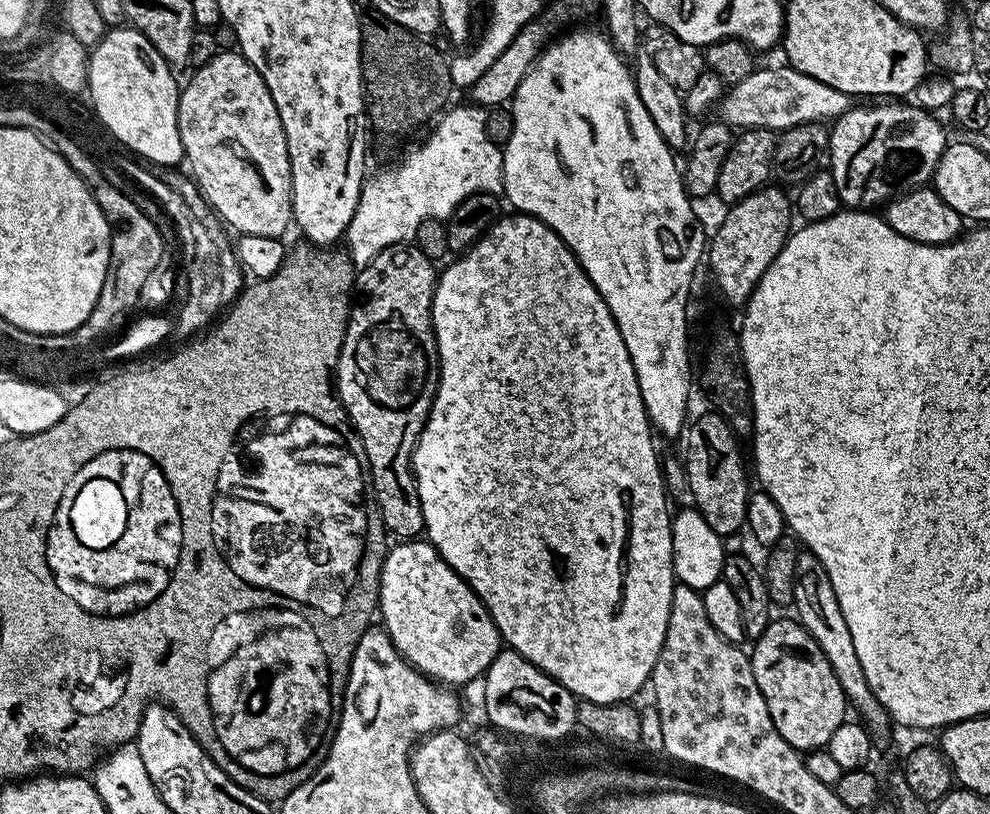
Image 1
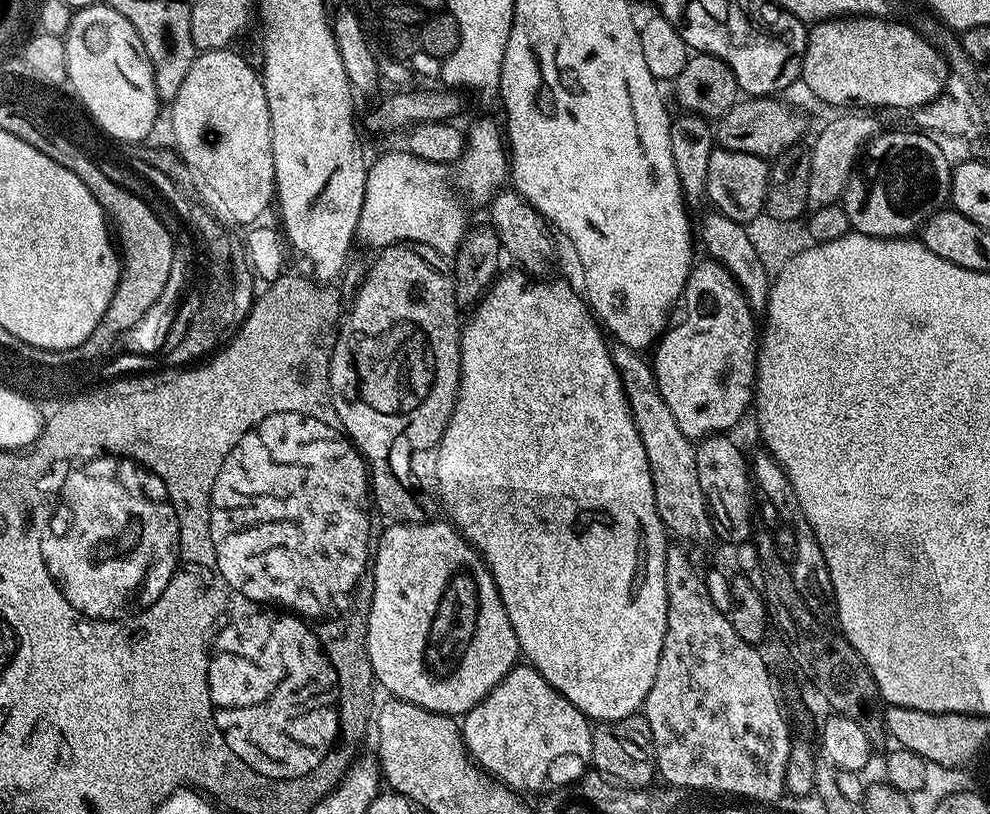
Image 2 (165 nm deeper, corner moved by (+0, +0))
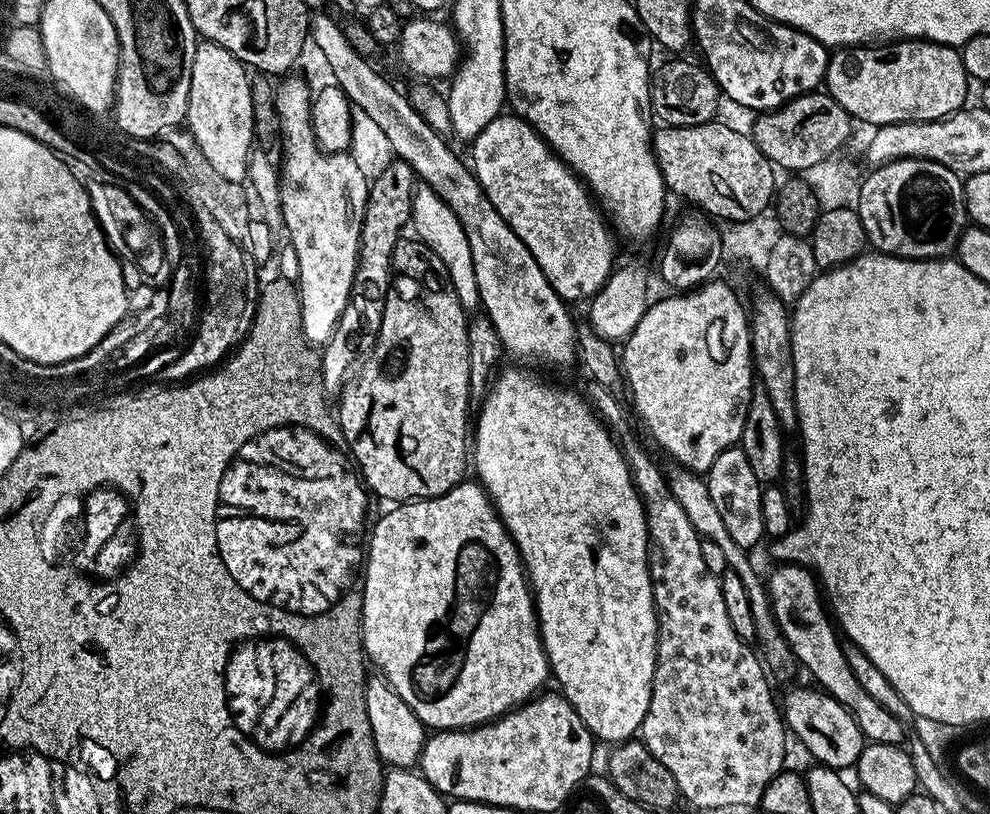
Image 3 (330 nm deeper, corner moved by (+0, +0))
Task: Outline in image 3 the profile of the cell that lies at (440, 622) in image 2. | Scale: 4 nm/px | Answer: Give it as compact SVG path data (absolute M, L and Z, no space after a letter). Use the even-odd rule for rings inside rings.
M462 482L458 486L454 486L446 494L442 494L438 498L430 498L429 500L414 500L411 502L400 502L392 508L376 525L371 525L370 539L366 544L366 567L364 568L364 605L360 611L360 627L364 633L364 651L377 664L379 675L383 677L386 683L401 696L402 701L417 715L421 722L432 730L463 730L465 728L475 728L481 724L486 724L490 720L496 720L505 712L511 712L514 708L519 708L527 700L533 699L541 691L540 688L547 680L550 680L550 669L548 667L548 655L544 653L544 644L540 641L540 625L536 623L536 606L532 589L528 582L526 569L520 560L520 551L516 549L516 543L512 541L512 535L506 530L506 526L500 521L500 516L496 512L496 508L492 505L492 499L485 492L482 485L478 482Z

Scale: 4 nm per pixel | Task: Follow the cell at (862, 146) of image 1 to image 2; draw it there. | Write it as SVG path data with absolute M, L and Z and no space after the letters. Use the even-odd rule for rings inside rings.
M911 130L912 132L888 132L881 131L880 135L867 145L866 156L868 152L869 160L864 164L864 173L860 176L860 181L849 183L847 195L843 197L842 207L849 218L851 227L861 236L871 236L873 238L908 238L913 235L934 213L941 211L949 203L950 193L952 191L952 170L953 165L949 164L942 152L936 145L935 139L931 135L925 134L920 130Z

